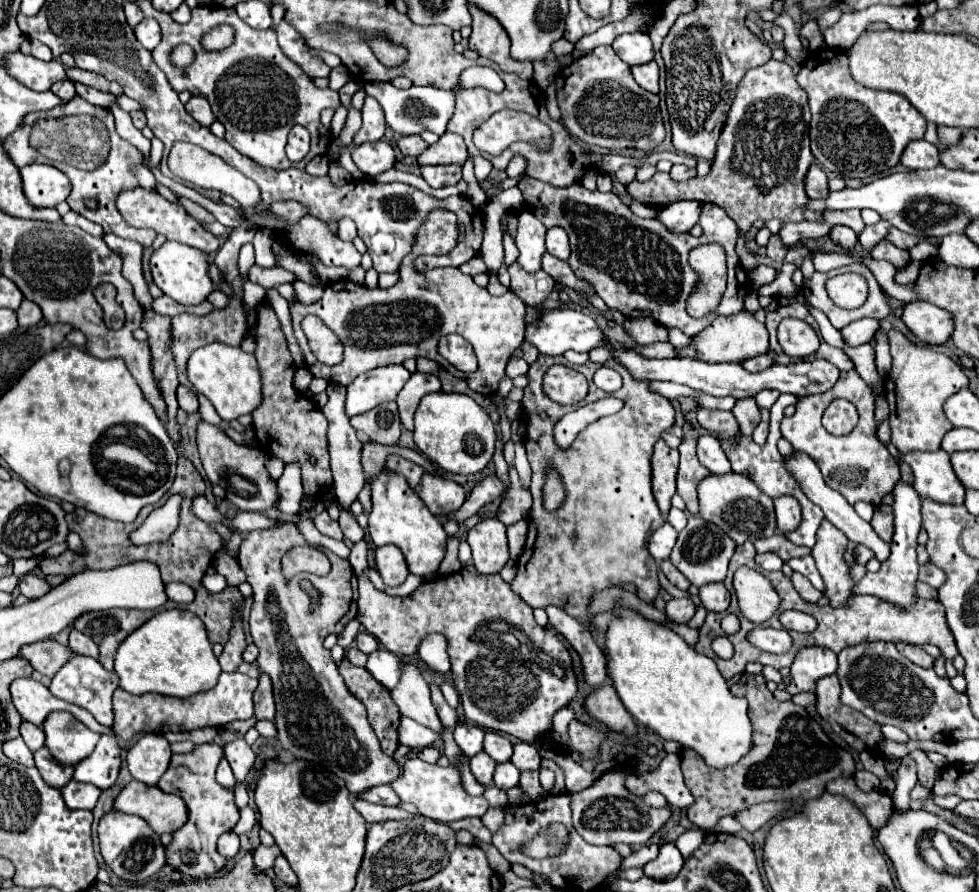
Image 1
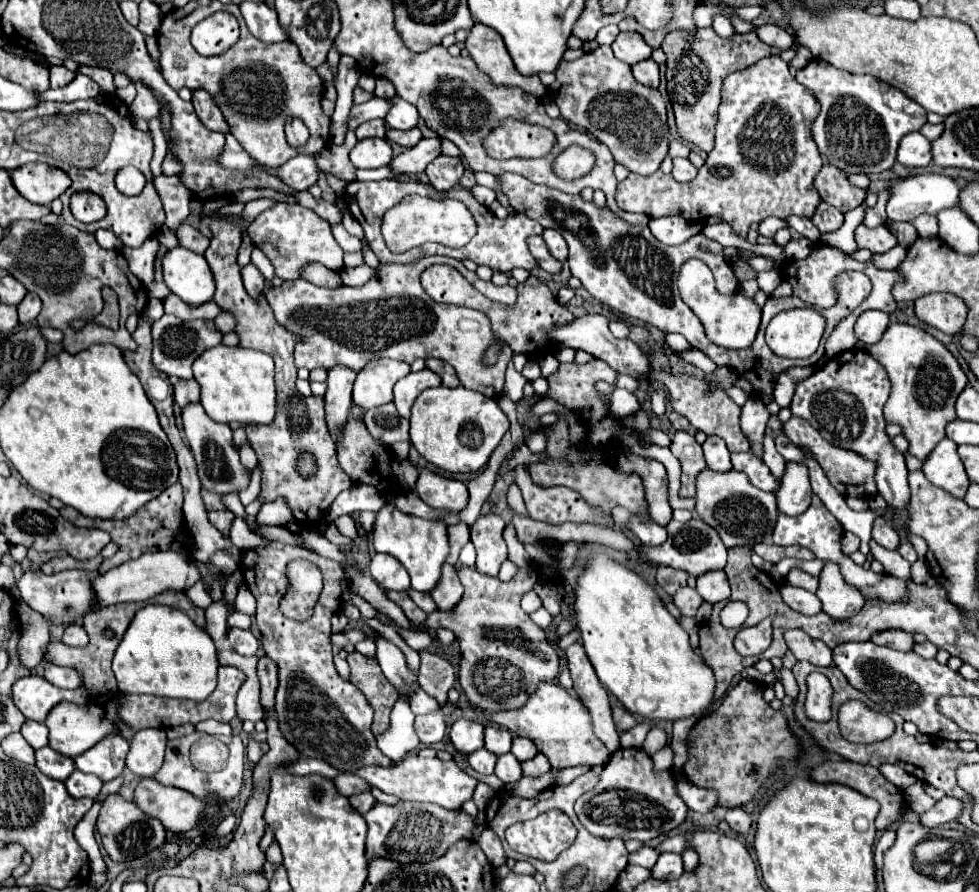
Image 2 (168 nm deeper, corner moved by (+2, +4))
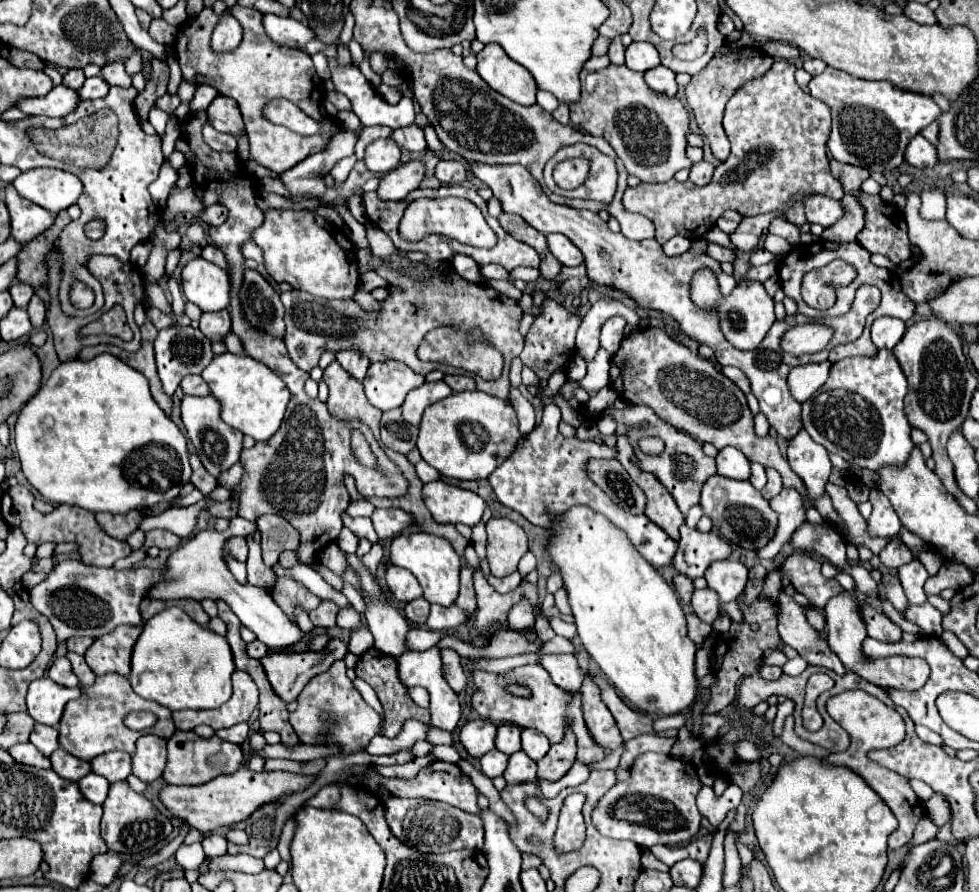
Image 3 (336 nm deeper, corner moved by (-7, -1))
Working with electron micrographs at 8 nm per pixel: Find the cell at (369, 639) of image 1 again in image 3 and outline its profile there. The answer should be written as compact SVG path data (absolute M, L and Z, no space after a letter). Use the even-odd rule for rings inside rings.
M332 639L330 645L322 651L306 651L306 653L268 653L266 657L260 659L260 663L266 669L268 681L274 687L278 697L284 697L286 703L294 701L304 685L328 671L328 667L344 659L348 651L348 645L340 639Z

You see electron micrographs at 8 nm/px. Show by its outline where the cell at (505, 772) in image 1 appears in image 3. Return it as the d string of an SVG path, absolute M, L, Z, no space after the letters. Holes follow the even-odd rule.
M516 751L514 755L510 755L510 763L504 771L506 783L526 783L526 781L534 781L536 779L536 763L524 753L524 751Z

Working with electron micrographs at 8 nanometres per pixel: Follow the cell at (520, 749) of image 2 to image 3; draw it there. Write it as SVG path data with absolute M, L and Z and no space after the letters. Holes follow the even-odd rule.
M522 729L522 751L534 759L534 761L540 761L550 749L550 743L544 735L540 735L538 731L534 729Z

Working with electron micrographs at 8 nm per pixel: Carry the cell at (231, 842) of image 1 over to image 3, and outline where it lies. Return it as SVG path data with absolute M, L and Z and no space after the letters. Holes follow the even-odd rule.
M199 842L180 846L174 855L177 864L188 870L198 869L206 858L202 844Z

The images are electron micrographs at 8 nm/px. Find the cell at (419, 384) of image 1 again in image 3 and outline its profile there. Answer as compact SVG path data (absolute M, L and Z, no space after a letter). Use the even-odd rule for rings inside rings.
M436 381L436 383L424 383L418 389L410 391L404 405L402 405L402 415L408 423L412 425L420 425L422 413L426 407L430 407L432 403L448 397L452 393L452 389L444 383L444 381Z

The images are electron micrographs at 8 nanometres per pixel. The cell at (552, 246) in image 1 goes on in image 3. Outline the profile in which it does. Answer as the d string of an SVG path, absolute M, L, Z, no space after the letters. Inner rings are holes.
M552 233L552 235L546 235L548 239L548 247L552 251L552 255L562 263L562 265L568 265L568 267L576 267L584 261L580 249L568 239L564 237L562 233Z

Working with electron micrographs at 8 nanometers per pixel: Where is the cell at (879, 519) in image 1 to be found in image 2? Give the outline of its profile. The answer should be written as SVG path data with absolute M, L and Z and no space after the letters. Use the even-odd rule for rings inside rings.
M879 516L873 522L873 540L877 544L881 544L883 548L889 548L889 550L895 550L897 544L899 544L897 532L893 530L893 526L887 520L883 520L883 516Z

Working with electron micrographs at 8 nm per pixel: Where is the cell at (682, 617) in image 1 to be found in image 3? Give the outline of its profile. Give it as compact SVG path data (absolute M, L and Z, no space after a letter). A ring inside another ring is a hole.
M696 589L692 595L692 607L694 613L706 621L712 623L718 617L718 609L720 609L720 599L716 597L716 593L712 593L712 589Z

